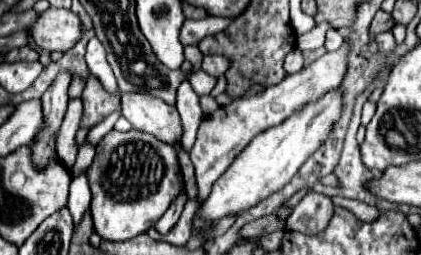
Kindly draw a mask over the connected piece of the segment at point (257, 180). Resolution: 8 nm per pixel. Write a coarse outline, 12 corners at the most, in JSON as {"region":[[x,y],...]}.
{"region":[[331,89],[259,133],[203,215],[239,215],[279,191],[343,111]]}

